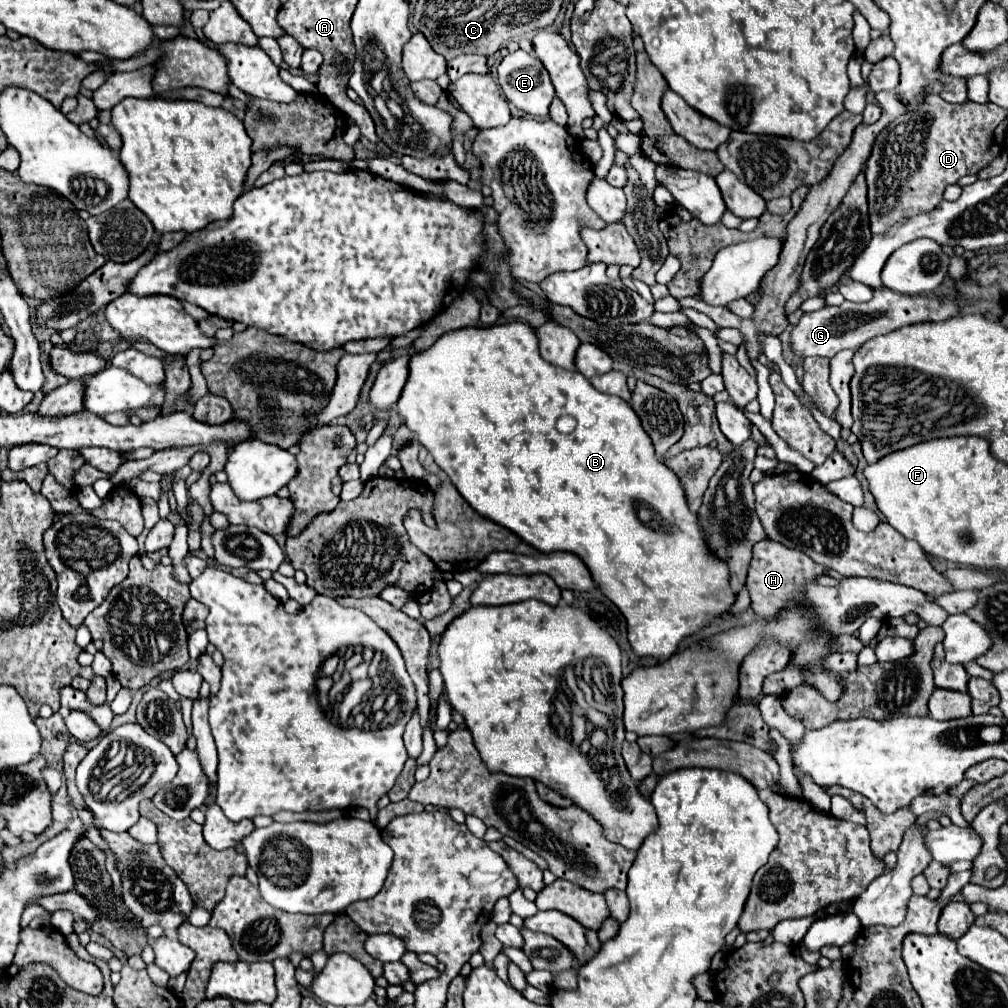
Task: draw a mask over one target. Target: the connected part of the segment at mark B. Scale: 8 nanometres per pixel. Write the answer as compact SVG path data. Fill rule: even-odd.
M506 322L494 328L460 328L460 330L452 330L440 336L434 346L410 358L410 378L404 386L404 392L396 408L404 424L412 430L414 438L434 456L434 462L448 474L448 478L458 488L458 492L466 498L466 502L480 516L486 516L488 520L494 520L496 524L502 524L504 528L510 528L514 534L526 540L526 544L530 544L532 548L540 552L558 552L558 550L564 552L566 550L566 552L576 554L586 564L586 568L592 574L592 580L602 590L602 594L610 598L618 606L618 610L624 614L626 624L628 624L628 642L632 650L636 652L636 656L640 658L650 656L658 664L668 660L686 636L704 628L708 620L714 620L730 612L732 604L736 602L736 592L728 584L726 562L714 556L714 552L706 544L706 530L700 526L698 514L688 508L688 500L686 500L686 494L684 494L684 488L678 476L664 462L656 458L652 440L644 432L630 404L618 396L606 396L598 392L580 372L564 370L564 368L558 368L542 360L538 352L538 338L534 336L534 330L526 326L524 322ZM564 414L570 414L578 420L576 430L570 434L560 434L556 430L556 420Z

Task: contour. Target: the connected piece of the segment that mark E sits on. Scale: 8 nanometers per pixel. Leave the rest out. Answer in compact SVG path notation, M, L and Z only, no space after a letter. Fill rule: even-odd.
M524 50L506 54L498 66L498 84L500 84L506 100L512 102L516 108L520 108L532 116L548 116L548 112L550 112L548 108L556 94L554 94L554 86L550 82L546 68L534 54L528 54Z

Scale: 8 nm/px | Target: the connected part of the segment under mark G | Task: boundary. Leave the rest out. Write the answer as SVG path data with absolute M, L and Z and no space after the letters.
M874 290L874 298L864 304L844 302L842 306L822 308L810 314L804 314L792 332L792 352L800 358L822 356L834 358L840 350L858 350L866 340L888 334L898 328L918 324L918 322L942 322L960 312L960 302L956 296L946 300L932 296L902 296L890 290Z

